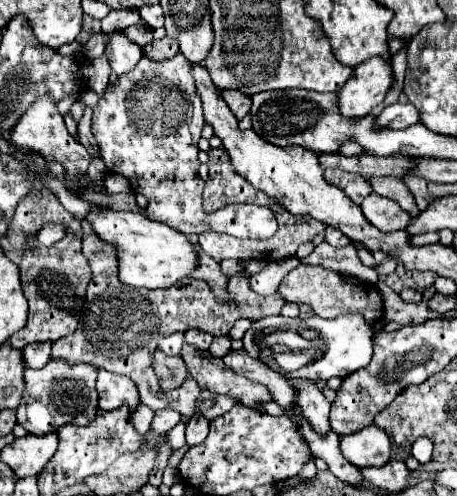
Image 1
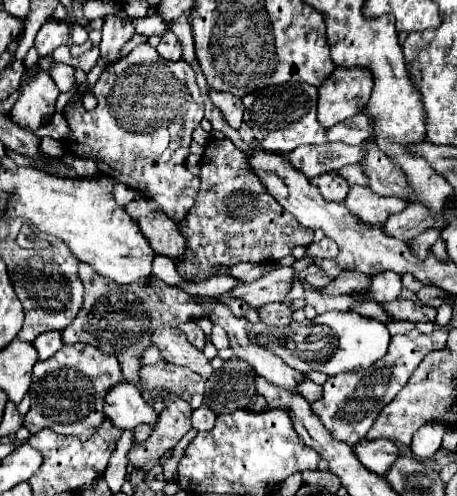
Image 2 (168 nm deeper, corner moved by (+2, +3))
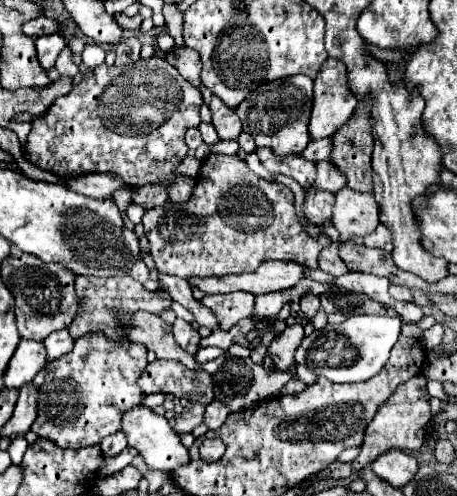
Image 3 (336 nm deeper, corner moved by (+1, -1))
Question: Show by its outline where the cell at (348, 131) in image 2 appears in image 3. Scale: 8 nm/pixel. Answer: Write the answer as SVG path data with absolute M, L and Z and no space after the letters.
M331 137L317 139L307 145L307 151L303 151L303 157L311 159L311 161L325 161L325 159L331 159L331 149L333 149Z

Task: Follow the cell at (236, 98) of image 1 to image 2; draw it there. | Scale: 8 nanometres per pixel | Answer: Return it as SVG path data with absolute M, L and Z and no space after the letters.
M208 89L208 95L214 103L214 107L218 107L226 119L226 123L232 127L232 129L240 129L240 123L242 123L242 113L244 113L244 105L238 97L230 95L230 93L220 93L220 91L214 91L214 89Z

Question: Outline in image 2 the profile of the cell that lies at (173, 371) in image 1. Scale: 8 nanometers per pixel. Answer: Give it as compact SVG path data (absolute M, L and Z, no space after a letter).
M164 397L164 403L166 409L160 413L158 425L154 427L152 435L142 445L132 447L128 453L128 459L132 459L132 465L136 469L140 469L148 461L160 459L192 427L190 423L192 407L189 403L178 397Z

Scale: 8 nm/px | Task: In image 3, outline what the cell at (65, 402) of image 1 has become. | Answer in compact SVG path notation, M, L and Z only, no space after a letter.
M83 335L71 353L45 367L47 375L39 389L43 397L37 401L37 419L31 431L53 439L59 447L79 449L101 443L121 429L121 413L143 401L137 379L145 365L147 349L137 343L115 345L105 335Z

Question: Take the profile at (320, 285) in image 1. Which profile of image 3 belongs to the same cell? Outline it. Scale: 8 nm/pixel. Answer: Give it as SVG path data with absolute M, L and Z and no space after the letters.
M233 291L233 293L217 293L207 295L201 299L205 307L211 307L219 319L223 331L231 329L239 319L253 315L255 309L255 295L247 291Z

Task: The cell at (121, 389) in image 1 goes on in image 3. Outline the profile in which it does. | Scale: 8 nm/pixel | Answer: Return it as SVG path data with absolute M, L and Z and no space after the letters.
M137 405L121 415L121 431L125 433L127 443L131 447L135 447L139 451L139 455L145 459L149 469L173 473L175 467L187 463L187 449L181 445L179 435L173 433L169 421L165 417L153 413L153 409L145 407L145 405Z

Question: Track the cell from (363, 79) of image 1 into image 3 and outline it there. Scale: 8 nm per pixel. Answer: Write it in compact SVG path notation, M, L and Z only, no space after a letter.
M315 79L315 95L313 95L313 111L309 121L311 139L331 137L337 129L341 129L357 109L357 99L345 89L343 79L323 81Z

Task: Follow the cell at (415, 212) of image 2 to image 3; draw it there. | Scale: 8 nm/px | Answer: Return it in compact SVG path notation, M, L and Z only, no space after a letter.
M381 223L371 235L367 235L363 239L363 243L367 243L367 247L381 247L385 251L393 251L393 243L391 243L391 231L387 231L387 227Z

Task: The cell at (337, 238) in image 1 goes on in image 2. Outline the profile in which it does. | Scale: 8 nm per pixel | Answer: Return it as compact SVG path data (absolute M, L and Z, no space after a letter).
M324 237L318 243L312 243L306 251L306 255L310 257L326 257L326 259L334 259L338 255L338 245L334 245L334 241L330 241L328 237Z

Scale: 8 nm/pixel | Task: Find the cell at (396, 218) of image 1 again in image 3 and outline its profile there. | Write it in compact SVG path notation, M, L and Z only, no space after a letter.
M343 187L337 191L331 223L343 239L367 237L379 225L379 203L375 203L371 193L359 193L351 187Z

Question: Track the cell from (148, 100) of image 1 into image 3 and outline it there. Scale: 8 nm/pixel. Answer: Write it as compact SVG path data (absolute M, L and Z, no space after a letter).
M161 57L139 59L133 65L125 67L107 67L99 65L93 77L83 79L69 95L59 97L49 109L47 117L31 121L31 133L27 137L27 159L41 167L49 169L55 175L81 175L81 173L115 173L127 187L139 189L147 183L165 185L171 203L185 203L191 199L195 181L183 175L175 175L173 169L187 157L185 131L201 123L199 109L203 105L201 89L179 75Z

